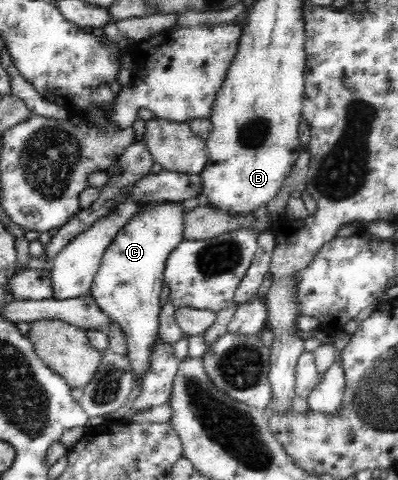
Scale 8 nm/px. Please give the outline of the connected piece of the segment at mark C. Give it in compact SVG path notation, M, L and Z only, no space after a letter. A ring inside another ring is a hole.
M181 202L150 204L117 232L93 278L90 297L126 336L129 364L134 379L139 379L140 387L142 376L152 362L151 350L158 338L165 262L183 239L184 215Z

